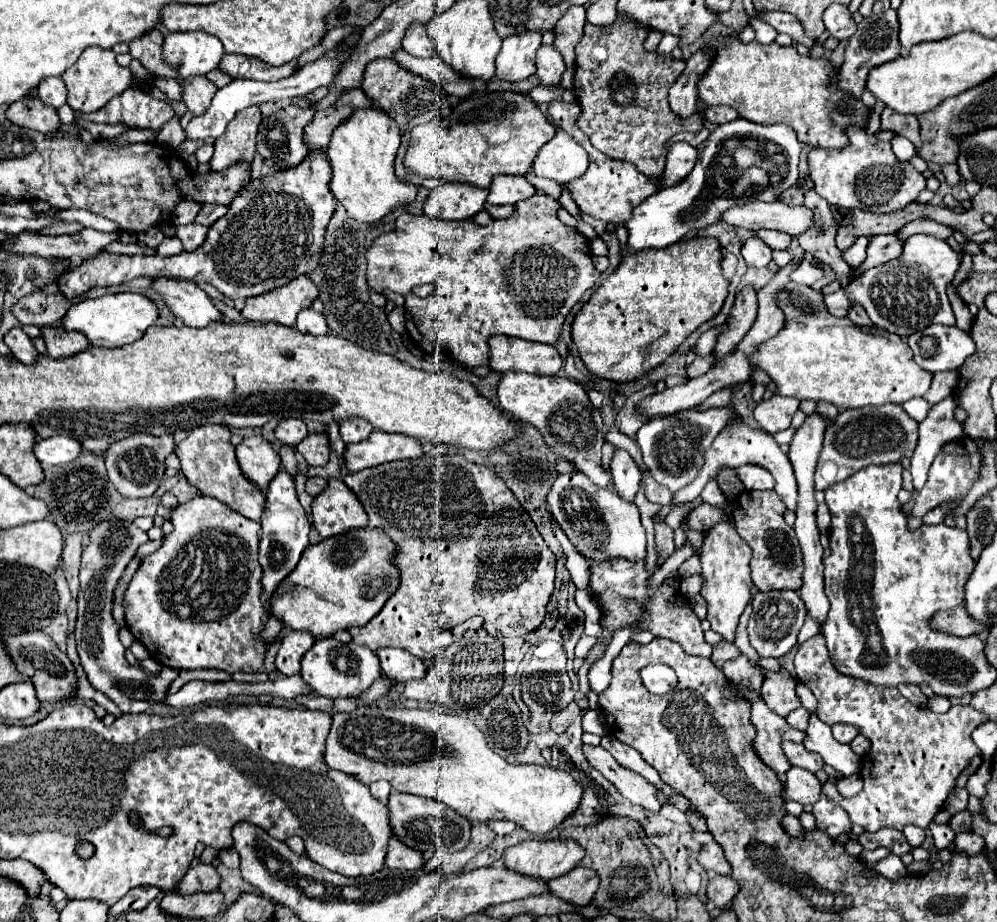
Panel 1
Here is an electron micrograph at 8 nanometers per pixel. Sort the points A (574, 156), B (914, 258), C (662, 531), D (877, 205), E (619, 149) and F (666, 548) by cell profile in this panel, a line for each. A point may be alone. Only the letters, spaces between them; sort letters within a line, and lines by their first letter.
A
B
C F
D
E

